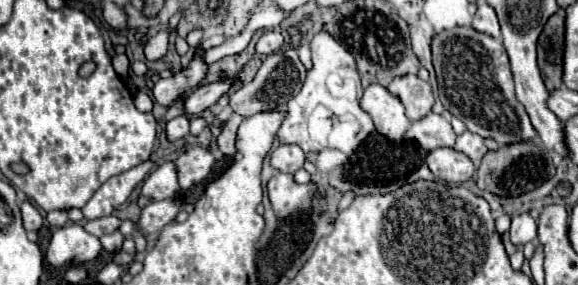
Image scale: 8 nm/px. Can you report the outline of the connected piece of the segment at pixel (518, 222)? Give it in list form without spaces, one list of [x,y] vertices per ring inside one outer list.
[[[529,212],[519,214],[513,218],[509,232],[511,232],[511,242],[517,246],[533,242],[537,238],[537,220]]]

